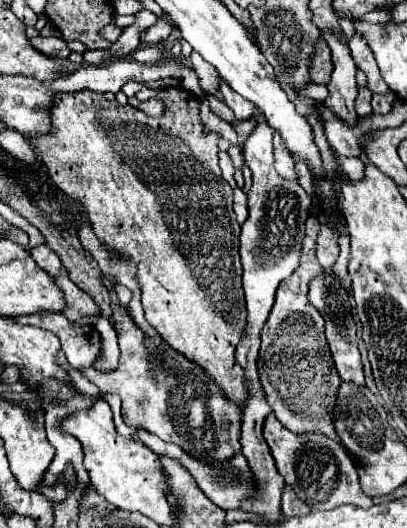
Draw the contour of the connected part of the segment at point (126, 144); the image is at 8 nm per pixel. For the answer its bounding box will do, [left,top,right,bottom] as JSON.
[31,88,247,408]

